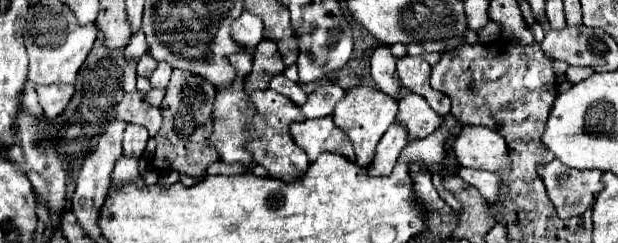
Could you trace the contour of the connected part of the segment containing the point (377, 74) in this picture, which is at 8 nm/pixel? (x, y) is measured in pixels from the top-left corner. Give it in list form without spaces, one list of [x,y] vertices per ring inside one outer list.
[[[378,46],[370,56],[371,76],[388,96],[396,96],[400,92],[400,82],[396,80],[396,60],[388,46]]]

